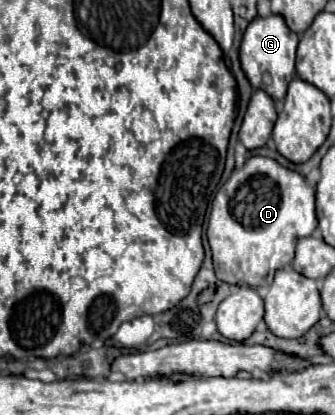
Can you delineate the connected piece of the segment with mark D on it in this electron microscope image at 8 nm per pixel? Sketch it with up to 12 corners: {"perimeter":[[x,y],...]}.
{"perimeter":[[253,156],[207,226],[219,280],[261,288],[317,228],[315,190]]}

